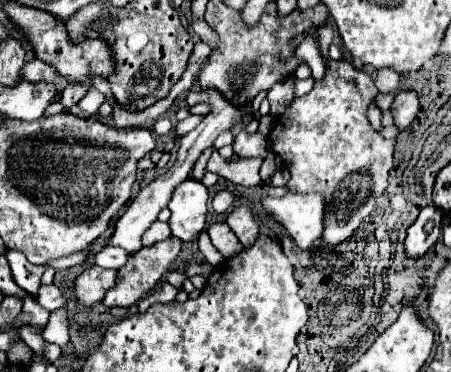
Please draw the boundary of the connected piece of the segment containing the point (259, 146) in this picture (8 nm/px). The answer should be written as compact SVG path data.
M239 130L239 134L235 136L235 142L233 142L233 150L235 154L243 156L243 158L249 158L249 156L259 156L259 158L265 158L269 154L269 148L267 148L267 136L263 136L261 132L247 132L247 130Z

